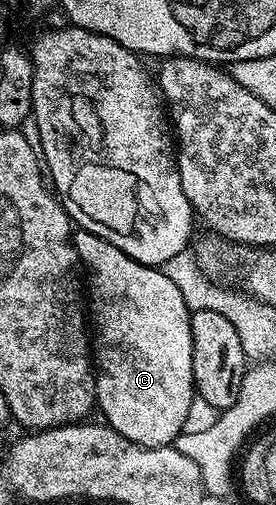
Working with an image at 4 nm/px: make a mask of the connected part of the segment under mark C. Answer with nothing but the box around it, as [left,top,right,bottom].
[72,230,197,445]

